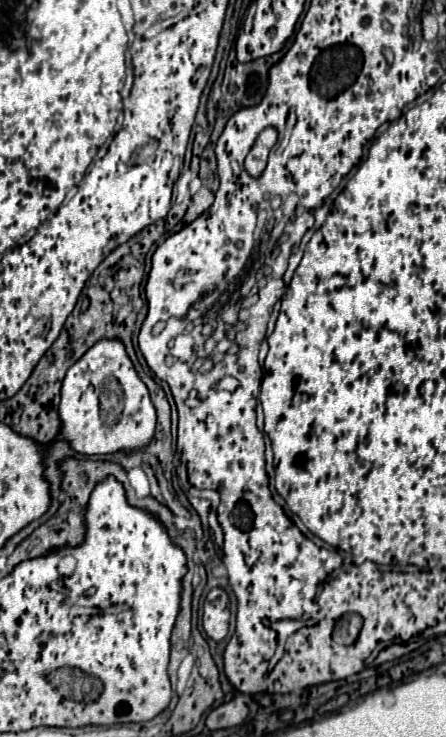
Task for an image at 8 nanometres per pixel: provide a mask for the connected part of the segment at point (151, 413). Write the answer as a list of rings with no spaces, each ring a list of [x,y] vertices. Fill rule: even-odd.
[[[100,340],[66,372],[62,382],[60,422],[56,442],[64,440],[74,452],[86,456],[122,450],[134,452],[152,442],[156,410],[150,402],[146,384],[138,378],[120,340]]]

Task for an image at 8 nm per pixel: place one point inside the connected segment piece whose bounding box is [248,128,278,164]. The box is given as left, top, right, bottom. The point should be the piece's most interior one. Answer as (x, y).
(264, 142)

